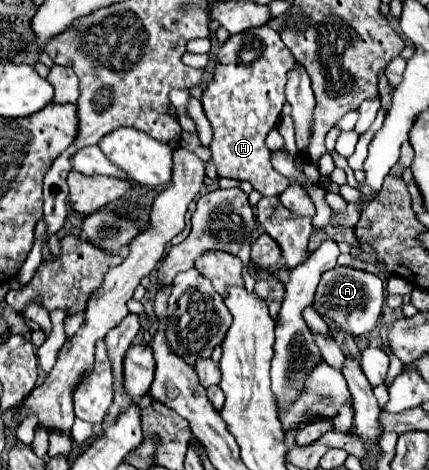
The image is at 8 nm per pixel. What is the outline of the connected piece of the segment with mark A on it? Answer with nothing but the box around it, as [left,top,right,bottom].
[313,267,385,335]

